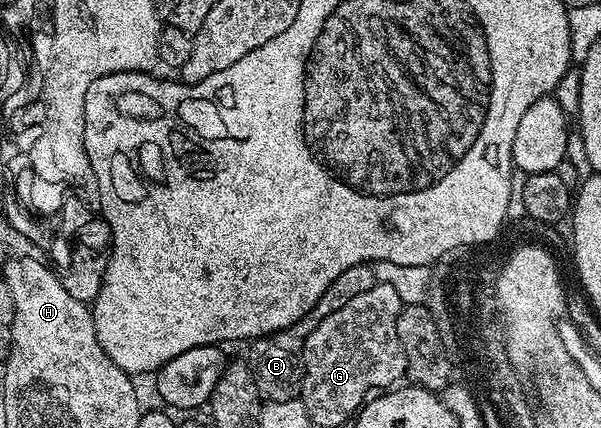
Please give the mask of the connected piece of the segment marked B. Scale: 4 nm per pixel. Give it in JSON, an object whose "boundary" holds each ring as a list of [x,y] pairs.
{"boundary":[[[372,264],[350,266],[350,270],[342,270],[342,274],[338,274],[338,278],[330,282],[330,286],[326,286],[326,294],[322,294],[322,298],[318,298],[310,311],[298,318],[298,322],[294,322],[294,326],[251,341],[249,348],[252,349],[249,350],[246,360],[252,369],[252,377],[260,397],[274,402],[297,399],[304,383],[304,343],[314,326],[318,326],[322,318],[334,314],[334,310],[342,310],[342,306],[346,306],[346,302],[351,302],[353,298],[358,298],[358,294],[366,294],[366,290],[373,288],[376,283],[376,269]]]}

